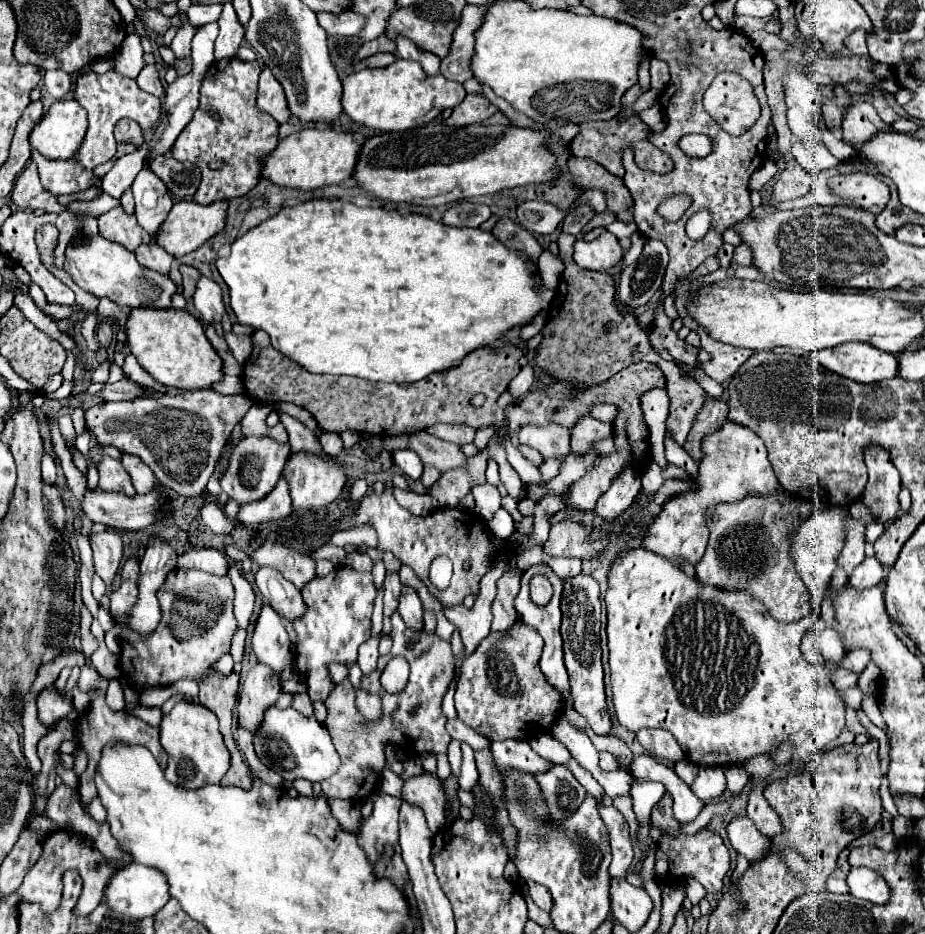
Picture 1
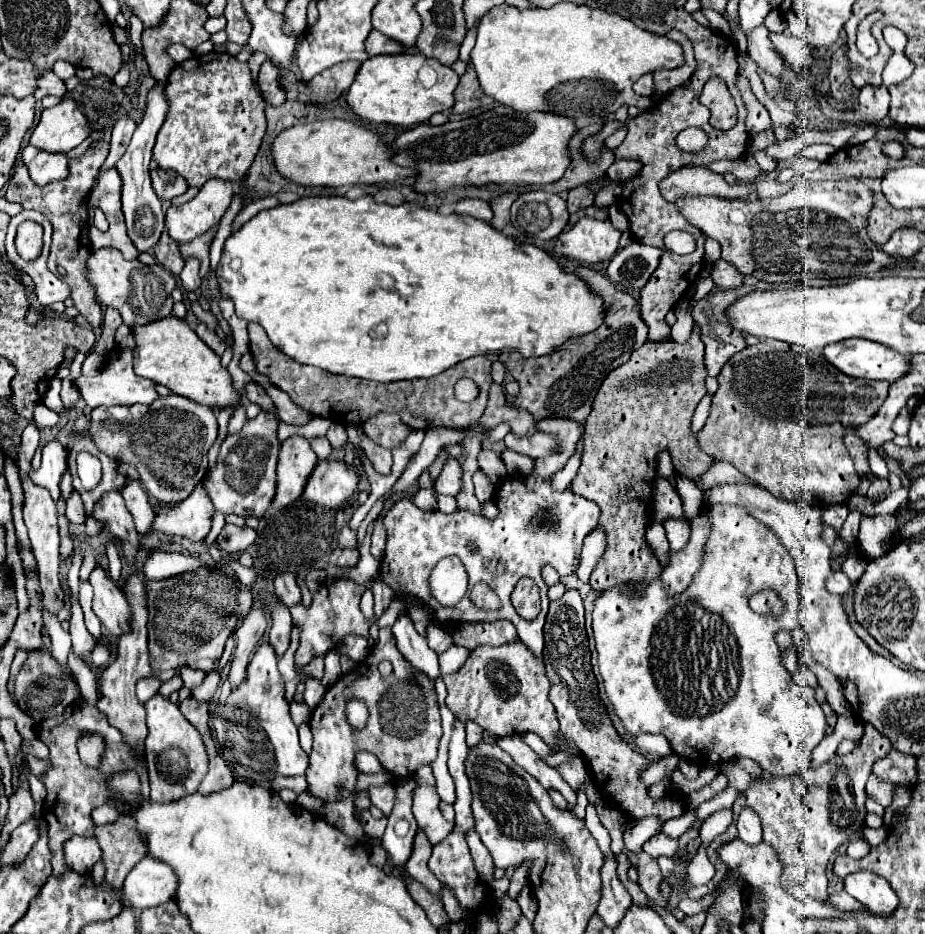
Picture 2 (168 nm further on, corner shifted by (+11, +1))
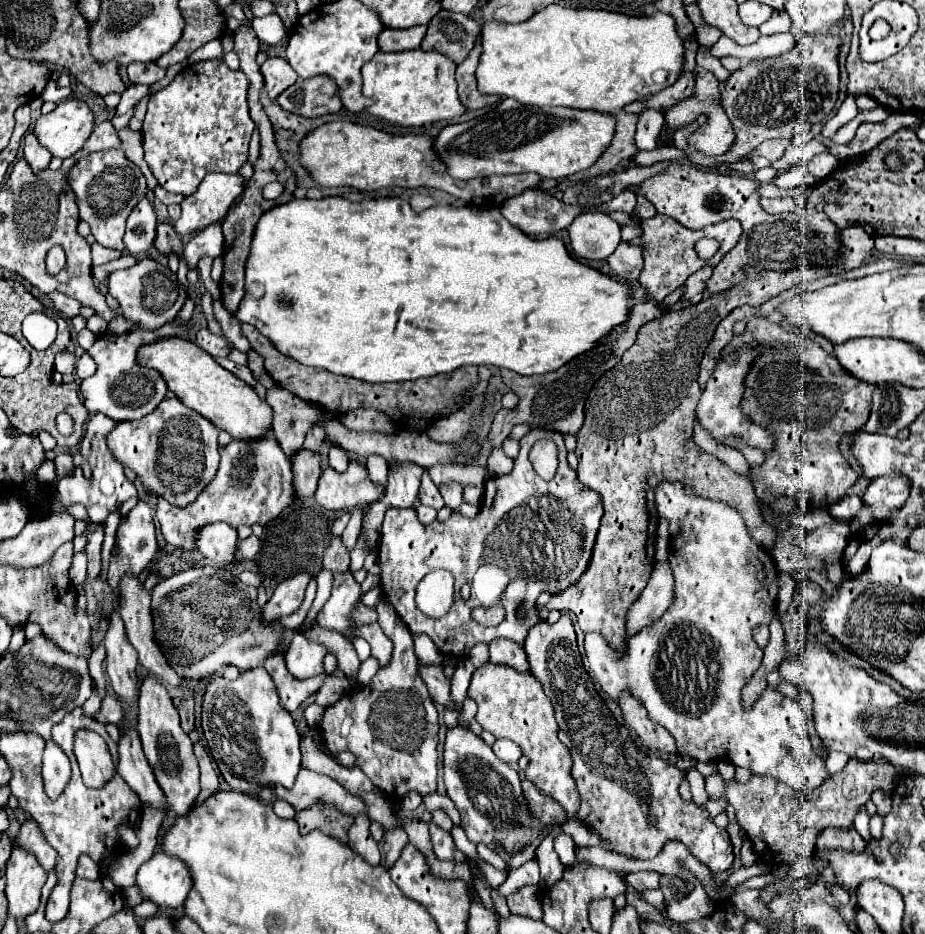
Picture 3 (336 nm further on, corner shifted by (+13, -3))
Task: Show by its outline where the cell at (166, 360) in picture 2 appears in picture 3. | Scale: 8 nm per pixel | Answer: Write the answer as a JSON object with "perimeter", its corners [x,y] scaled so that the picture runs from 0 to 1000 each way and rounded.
{"perimeter":[[[176,362],[163,370],[155,370],[148,379],[150,390],[163,392],[172,396],[183,413],[191,422],[191,426],[202,433],[206,439],[222,445],[237,460],[243,460],[254,471],[282,471],[293,460],[295,437],[278,424],[278,420],[254,405],[248,396],[239,394],[228,379],[215,375],[211,366],[200,362]]]}

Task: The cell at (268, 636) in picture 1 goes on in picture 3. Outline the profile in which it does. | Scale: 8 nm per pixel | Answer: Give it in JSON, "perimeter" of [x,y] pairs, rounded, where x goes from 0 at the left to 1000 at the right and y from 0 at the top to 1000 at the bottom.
{"perimeter":[[[284,713],[269,719],[261,719],[256,728],[243,730],[243,737],[239,737],[239,726],[226,728],[219,741],[217,777],[226,805],[250,846],[263,850],[276,850],[282,842],[304,839],[308,844],[315,844],[319,839],[321,827],[325,822],[323,786],[319,782],[315,764],[310,764],[310,760],[302,756],[302,743],[297,739],[297,732],[293,730],[293,724],[284,717]]]}

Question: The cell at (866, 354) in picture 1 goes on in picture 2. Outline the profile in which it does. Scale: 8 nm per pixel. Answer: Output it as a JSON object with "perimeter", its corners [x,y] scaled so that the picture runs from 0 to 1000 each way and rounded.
{"perimeter":[[[918,362],[914,366],[903,366],[890,373],[890,381],[896,390],[922,405],[959,407],[968,409],[983,396],[981,381],[974,381],[950,366],[939,366],[931,362]]]}

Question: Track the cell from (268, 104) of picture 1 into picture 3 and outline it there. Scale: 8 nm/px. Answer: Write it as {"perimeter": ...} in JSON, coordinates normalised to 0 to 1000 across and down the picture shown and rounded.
{"perimeter":[[[302,60],[289,62],[282,69],[282,77],[284,77],[284,84],[286,84],[286,99],[293,107],[297,107],[306,96],[310,96],[321,86],[319,75]]]}

